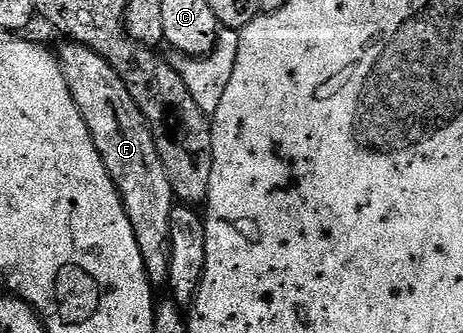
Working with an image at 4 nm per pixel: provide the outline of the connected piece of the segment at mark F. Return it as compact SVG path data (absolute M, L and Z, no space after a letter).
M65 41L61 48L56 48L55 54L61 60L63 77L71 89L71 97L95 141L95 149L99 149L99 153L103 157L103 165L122 196L125 212L135 229L135 237L139 241L139 247L143 253L143 263L147 269L149 282L153 284L154 288L164 288L169 278L169 266L171 265L171 213L175 206L175 196L169 174L157 151L155 132L145 122L145 115L139 109L139 105L135 105L135 101L131 97L127 85L123 85L119 73L115 73L112 65L98 51L91 50L86 43Z

